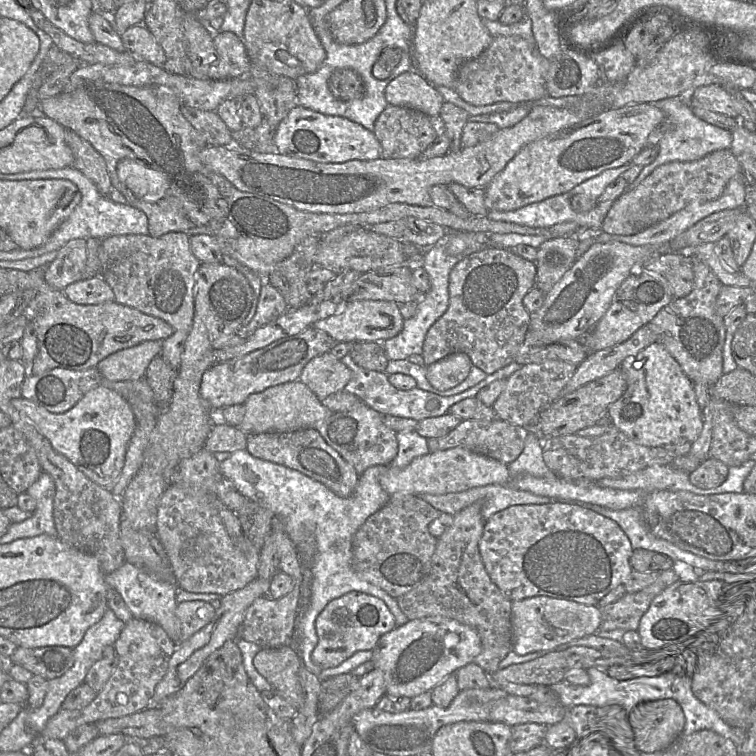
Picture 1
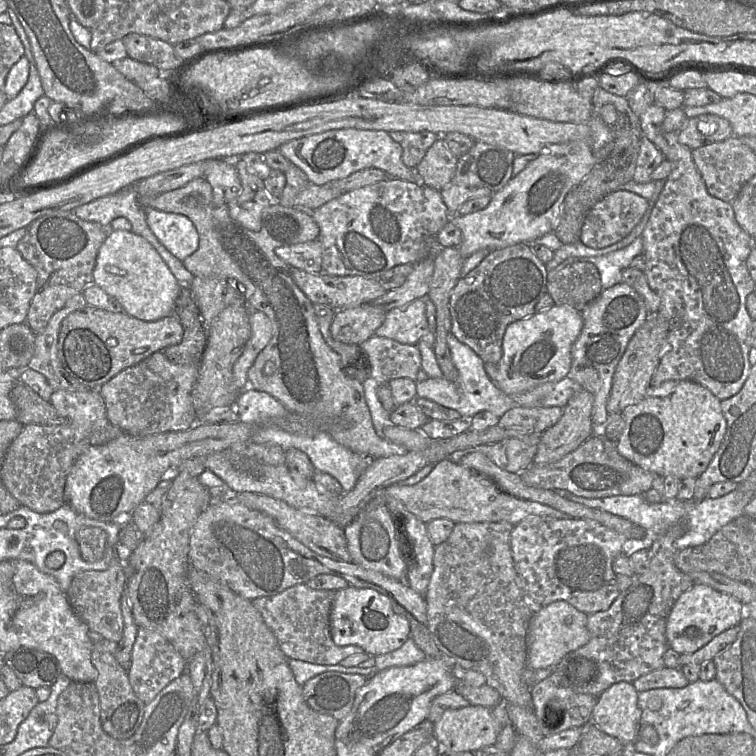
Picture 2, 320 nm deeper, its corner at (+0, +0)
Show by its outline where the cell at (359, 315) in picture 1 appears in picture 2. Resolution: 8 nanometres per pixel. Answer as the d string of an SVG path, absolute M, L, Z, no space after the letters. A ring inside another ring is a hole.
M418 298L407 305L390 309L374 335L396 340L402 344L416 345L429 331L426 304Z

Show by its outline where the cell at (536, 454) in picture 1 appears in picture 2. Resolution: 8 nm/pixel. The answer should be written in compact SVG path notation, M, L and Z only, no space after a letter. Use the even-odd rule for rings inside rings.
M735 489L724 496L714 499L708 497L702 500L679 500L673 498L657 503L648 502L643 494L614 495L602 498L585 498L570 494L564 498L590 508L602 509L626 518L645 529L646 532L653 532L656 535L664 534L670 527L678 523L683 523L686 531L683 536L675 541L676 550L682 550L706 543L726 524L743 516L746 505L753 497L751 494L744 494L739 489Z

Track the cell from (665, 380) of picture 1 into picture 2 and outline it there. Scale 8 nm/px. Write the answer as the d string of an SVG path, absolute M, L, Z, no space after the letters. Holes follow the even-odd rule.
M671 380L659 386L650 385L640 402L626 407L621 412L625 427L616 441L617 450L632 463L657 476L698 478L707 469L726 432L727 422L720 403L721 400L707 388L692 381Z

